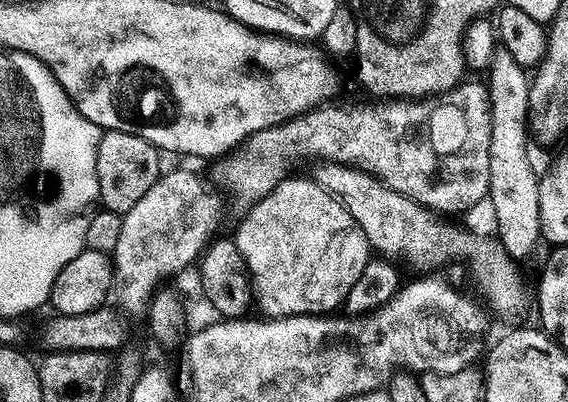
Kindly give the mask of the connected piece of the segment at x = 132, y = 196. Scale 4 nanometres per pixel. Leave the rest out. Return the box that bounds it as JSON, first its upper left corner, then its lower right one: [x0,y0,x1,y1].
[96,131,159,214]

